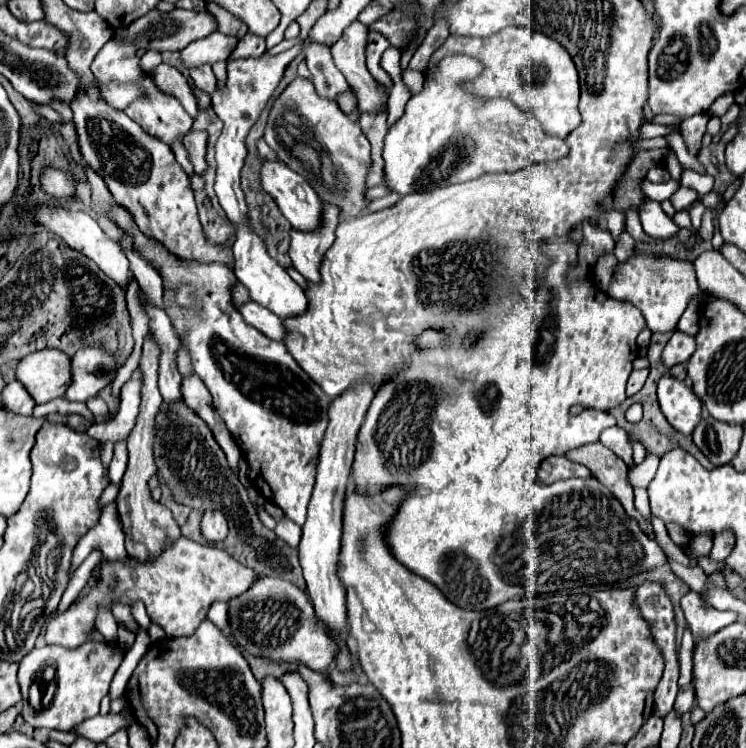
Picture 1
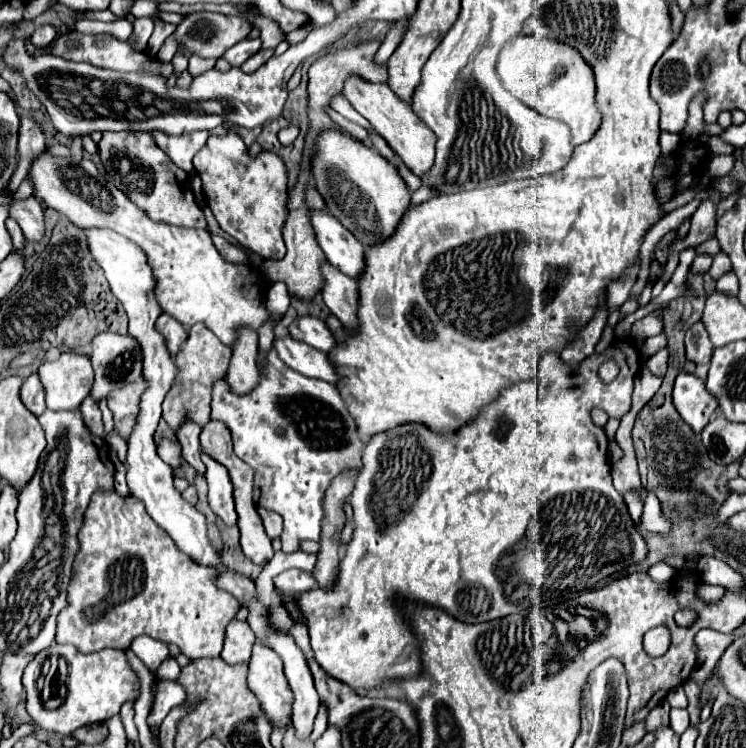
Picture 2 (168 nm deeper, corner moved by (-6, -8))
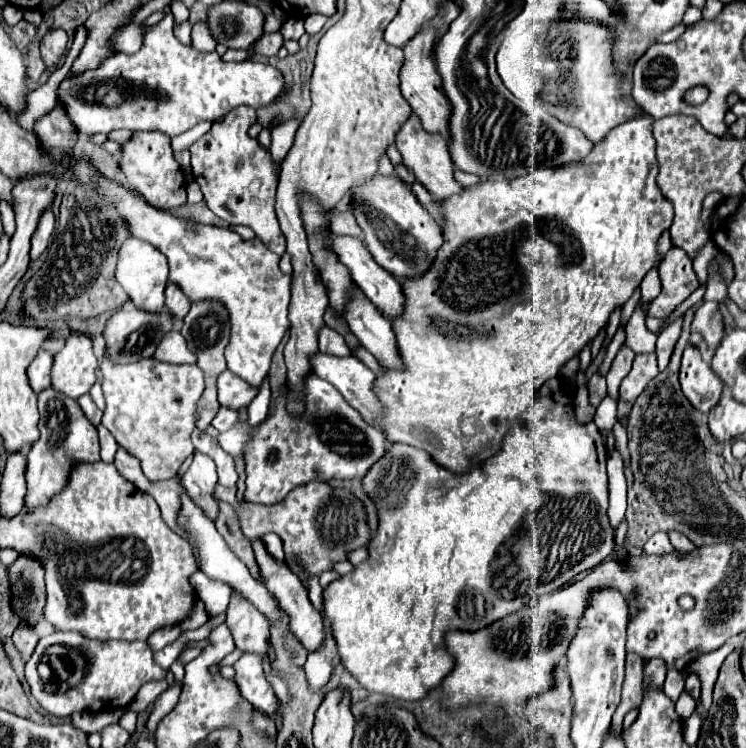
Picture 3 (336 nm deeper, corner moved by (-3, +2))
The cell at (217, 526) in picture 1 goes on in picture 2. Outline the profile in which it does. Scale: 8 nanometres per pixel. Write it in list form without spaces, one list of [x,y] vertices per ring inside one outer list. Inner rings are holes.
[[[202,454],[202,462],[206,464],[206,480],[208,480],[208,504],[212,512],[226,524],[236,524],[236,510],[234,510],[234,498],[232,498],[232,484],[228,478],[228,472],[224,466],[218,466],[210,456]]]

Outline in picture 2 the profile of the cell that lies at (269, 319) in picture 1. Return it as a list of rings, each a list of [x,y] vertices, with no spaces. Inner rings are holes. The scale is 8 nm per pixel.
[[[284,336],[274,340],[274,348],[278,356],[294,370],[298,370],[304,376],[320,378],[330,384],[338,382],[338,374],[328,362],[326,354],[320,350],[314,350],[312,346],[306,346],[304,342],[294,342],[294,338]]]

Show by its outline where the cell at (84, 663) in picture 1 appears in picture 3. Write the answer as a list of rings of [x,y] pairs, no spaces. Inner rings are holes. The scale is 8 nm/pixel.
[[[53,632],[39,640],[31,660],[25,666],[31,694],[53,716],[71,716],[75,712],[103,712],[125,708],[137,690],[149,680],[162,680],[166,671],[153,662],[151,648],[141,640],[87,640],[79,632]],[[87,662],[83,680],[77,682],[77,664]]]

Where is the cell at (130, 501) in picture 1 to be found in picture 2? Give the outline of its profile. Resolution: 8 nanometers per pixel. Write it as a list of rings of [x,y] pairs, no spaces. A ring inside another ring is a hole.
[[[160,314],[156,326],[158,326],[158,332],[166,338],[166,348],[170,350],[170,354],[174,358],[178,354],[180,346],[184,344],[184,340],[188,338],[186,330],[172,316],[168,316],[168,314]]]

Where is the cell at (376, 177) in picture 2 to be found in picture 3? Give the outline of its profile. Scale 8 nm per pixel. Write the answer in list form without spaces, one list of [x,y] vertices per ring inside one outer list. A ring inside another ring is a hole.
[[[377,174],[357,186],[355,196],[359,196],[359,202],[353,204],[351,212],[363,230],[373,260],[399,280],[423,276],[443,246],[443,228],[417,202],[411,188],[395,176]]]

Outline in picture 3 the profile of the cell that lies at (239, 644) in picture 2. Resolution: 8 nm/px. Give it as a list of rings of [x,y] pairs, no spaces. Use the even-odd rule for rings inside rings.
[[[245,654],[233,664],[237,676],[235,682],[239,684],[241,694],[251,702],[251,706],[257,712],[267,714],[269,718],[275,718],[279,714],[279,700],[273,694],[271,686],[263,678],[263,666],[259,656],[255,654]]]

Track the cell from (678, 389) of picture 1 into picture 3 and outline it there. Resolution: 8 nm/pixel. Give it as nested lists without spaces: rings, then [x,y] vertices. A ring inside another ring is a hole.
[[[687,346],[681,362],[681,388],[687,400],[701,412],[709,412],[721,396],[723,382],[711,372],[711,366],[703,362],[699,348]]]

